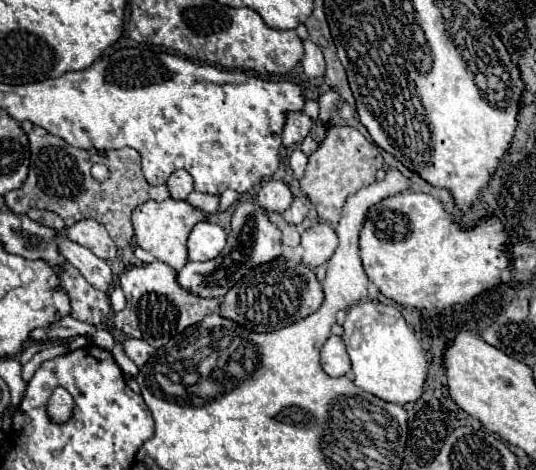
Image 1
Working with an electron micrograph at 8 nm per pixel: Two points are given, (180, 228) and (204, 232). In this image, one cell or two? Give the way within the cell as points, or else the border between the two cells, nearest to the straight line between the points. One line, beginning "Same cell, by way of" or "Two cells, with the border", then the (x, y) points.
Two cells, with the border (189, 261), (187, 255), (188, 236), (190, 235), (192, 228), (194, 228), (196, 224), (199, 224), (200, 222), (205, 222), (207, 219)

